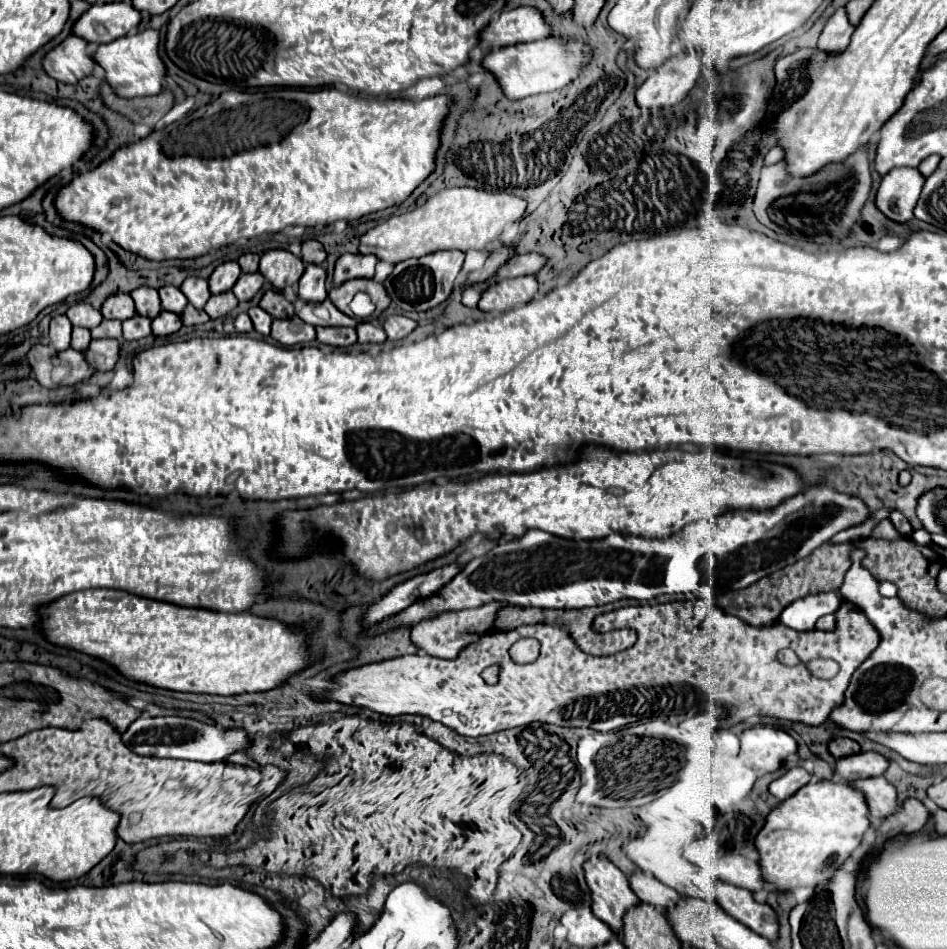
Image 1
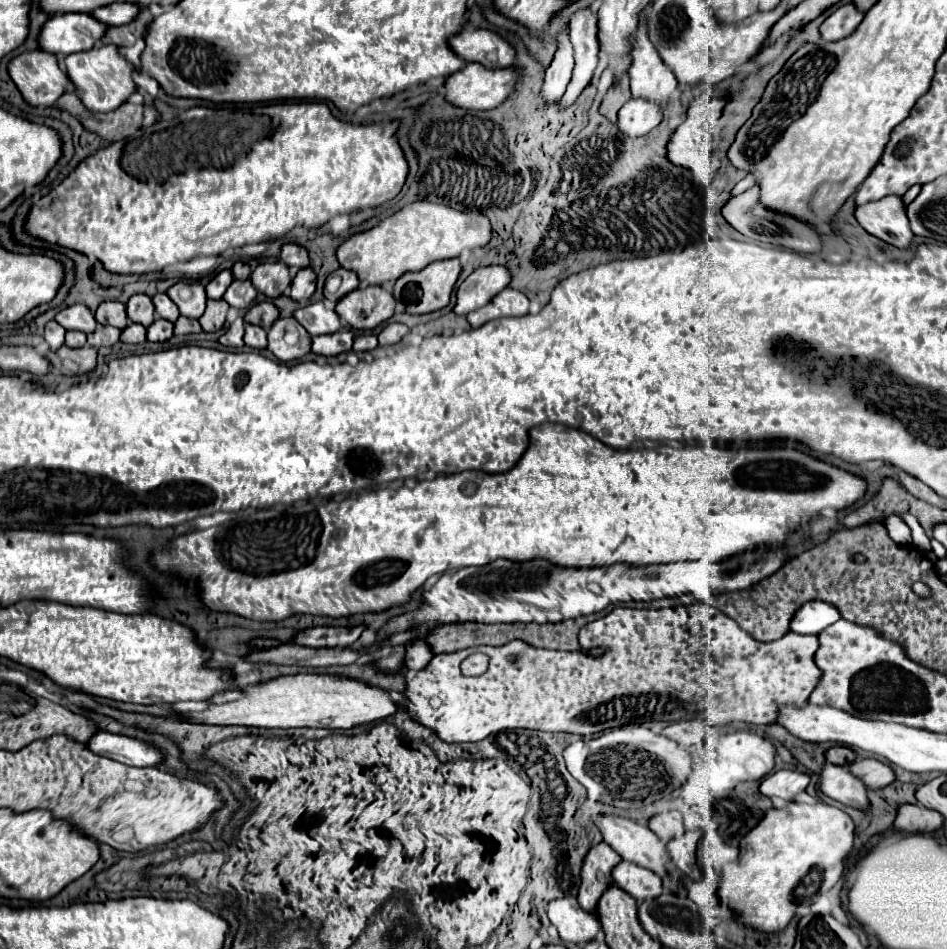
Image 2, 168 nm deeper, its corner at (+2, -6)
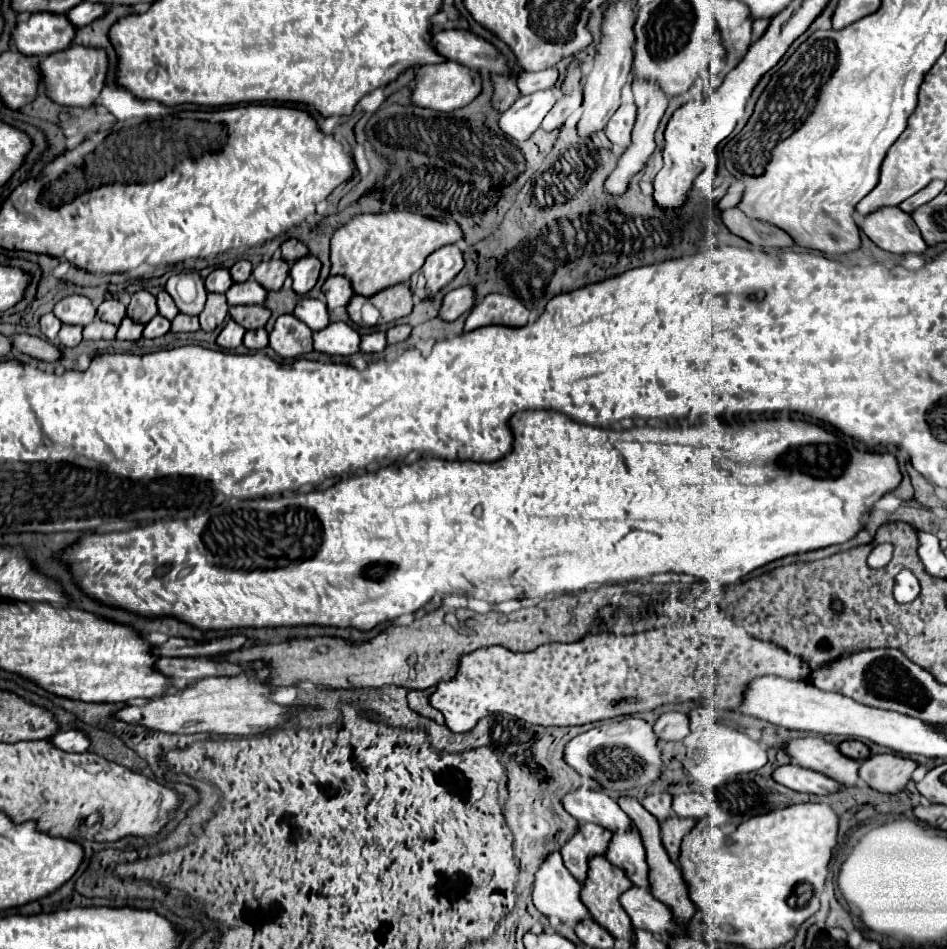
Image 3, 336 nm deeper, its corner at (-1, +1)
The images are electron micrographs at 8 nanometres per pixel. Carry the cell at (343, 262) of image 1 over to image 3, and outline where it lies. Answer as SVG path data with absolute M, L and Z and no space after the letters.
M328 276L328 280L322 286L322 292L326 296L326 304L330 310L338 306L346 306L354 294L350 280L346 276Z

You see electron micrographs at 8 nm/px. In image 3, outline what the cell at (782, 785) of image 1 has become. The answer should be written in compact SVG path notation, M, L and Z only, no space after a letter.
M778 766L772 772L772 778L796 792L808 792L808 794L832 794L838 790L838 782L830 780L828 776L822 776L814 770L806 770L802 766Z

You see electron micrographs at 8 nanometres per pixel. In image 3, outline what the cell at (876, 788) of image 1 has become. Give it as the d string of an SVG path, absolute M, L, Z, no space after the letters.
M820 736L796 738L786 744L786 752L798 760L800 766L822 772L830 776L844 788L858 786L858 760L842 756L838 748L830 742L824 742Z

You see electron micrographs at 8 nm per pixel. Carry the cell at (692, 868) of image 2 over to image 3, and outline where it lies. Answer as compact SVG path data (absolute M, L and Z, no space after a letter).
M674 816L668 824L664 824L666 828L662 828L662 842L666 844L666 850L670 852L670 858L678 864L680 862L680 848L682 848L682 840L684 836L694 828L696 820L682 820L678 816Z

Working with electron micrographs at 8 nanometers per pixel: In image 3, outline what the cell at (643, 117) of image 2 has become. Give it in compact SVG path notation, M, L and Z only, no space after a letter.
M622 104L606 126L606 136L612 144L626 150L630 146L632 128L636 124L636 104Z

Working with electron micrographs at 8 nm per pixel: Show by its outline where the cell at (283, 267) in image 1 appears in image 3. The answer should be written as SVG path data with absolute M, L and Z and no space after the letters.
M264 260L254 268L252 278L264 290L280 290L284 280L288 278L288 272L290 272L288 262L284 262L284 260Z

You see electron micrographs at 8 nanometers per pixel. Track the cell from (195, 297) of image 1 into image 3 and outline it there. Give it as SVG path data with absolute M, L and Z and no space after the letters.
M180 272L168 278L166 292L174 298L176 306L184 314L200 314L206 304L206 288L204 280L198 272Z

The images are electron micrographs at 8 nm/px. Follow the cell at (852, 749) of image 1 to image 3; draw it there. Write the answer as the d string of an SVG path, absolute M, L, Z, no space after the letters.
M844 740L844 742L838 746L838 750L840 750L844 756L854 758L854 760L864 760L864 758L870 754L868 746L862 744L862 742L858 742L858 740Z

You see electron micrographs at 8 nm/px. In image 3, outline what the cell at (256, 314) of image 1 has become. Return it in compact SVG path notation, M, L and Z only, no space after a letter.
M258 328L258 330L248 330L244 334L244 344L250 350L262 350L268 346L268 332L266 328Z

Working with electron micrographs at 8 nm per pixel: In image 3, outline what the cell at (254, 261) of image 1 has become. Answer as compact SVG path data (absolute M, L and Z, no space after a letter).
M238 260L232 268L230 268L230 274L232 274L232 280L234 282L244 282L250 278L250 272L252 272L252 264L248 260Z

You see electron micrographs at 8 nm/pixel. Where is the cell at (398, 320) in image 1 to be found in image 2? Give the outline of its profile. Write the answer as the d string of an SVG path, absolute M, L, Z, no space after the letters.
M391 323L387 325L377 337L379 337L379 345L395 345L403 339L403 335L409 331L407 325L401 325L401 323Z

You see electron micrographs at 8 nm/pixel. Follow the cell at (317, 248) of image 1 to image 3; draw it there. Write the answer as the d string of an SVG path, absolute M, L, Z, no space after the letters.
M294 238L286 240L280 248L282 248L282 258L286 262L296 262L296 260L300 260L300 258L304 258L304 256L310 254L308 248L306 248L306 244L302 244L300 240L294 240Z

